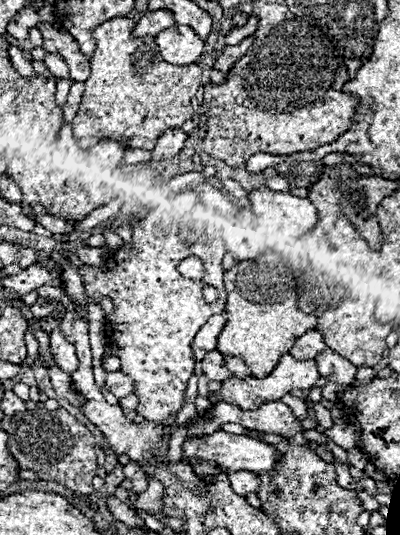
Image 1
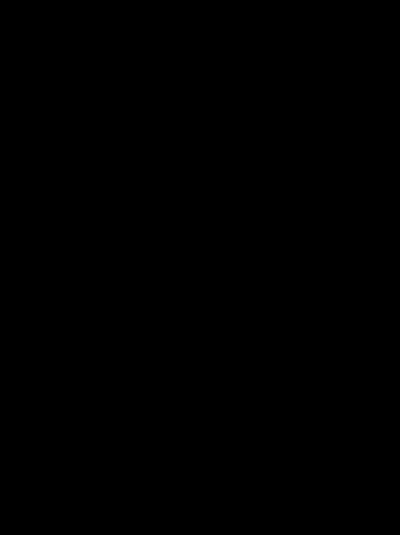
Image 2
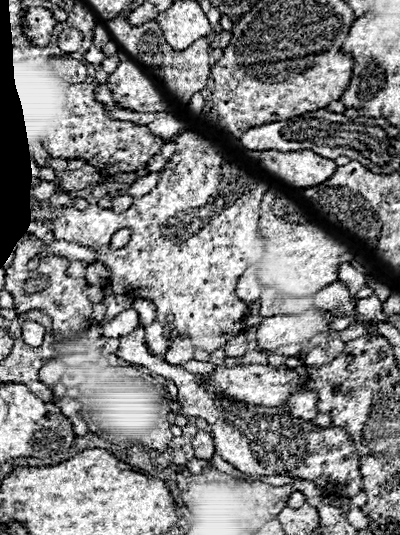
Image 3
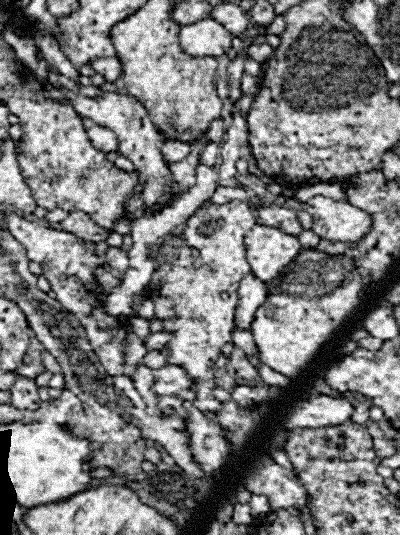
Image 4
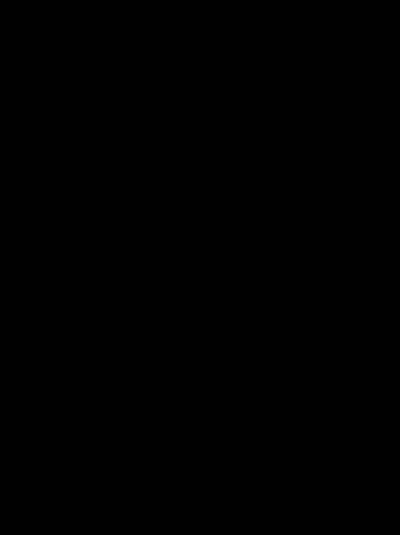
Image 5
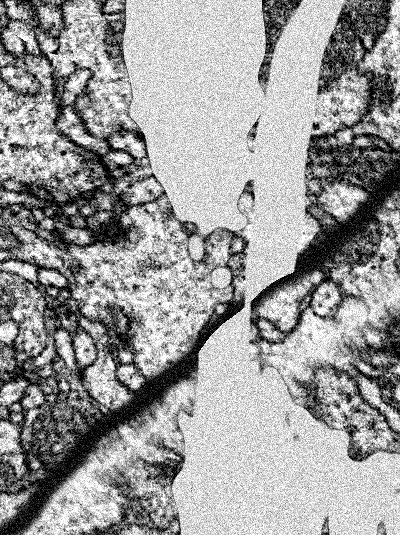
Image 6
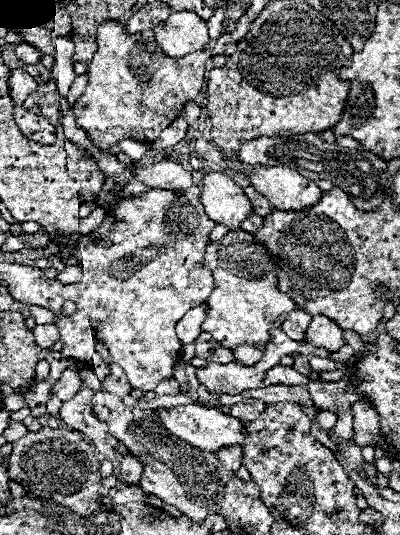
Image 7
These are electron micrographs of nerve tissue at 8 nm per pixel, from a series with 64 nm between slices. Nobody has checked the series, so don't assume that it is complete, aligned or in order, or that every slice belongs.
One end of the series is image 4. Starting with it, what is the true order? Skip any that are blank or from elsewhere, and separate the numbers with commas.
4, 1, 6, 7, 3

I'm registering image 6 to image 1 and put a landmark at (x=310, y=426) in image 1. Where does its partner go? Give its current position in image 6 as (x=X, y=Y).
(x=355, y=364)

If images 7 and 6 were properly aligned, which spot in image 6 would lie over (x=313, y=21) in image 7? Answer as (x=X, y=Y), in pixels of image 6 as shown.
(x=281, y=2)

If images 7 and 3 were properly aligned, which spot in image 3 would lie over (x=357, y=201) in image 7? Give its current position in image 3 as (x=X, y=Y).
(x=378, y=169)

